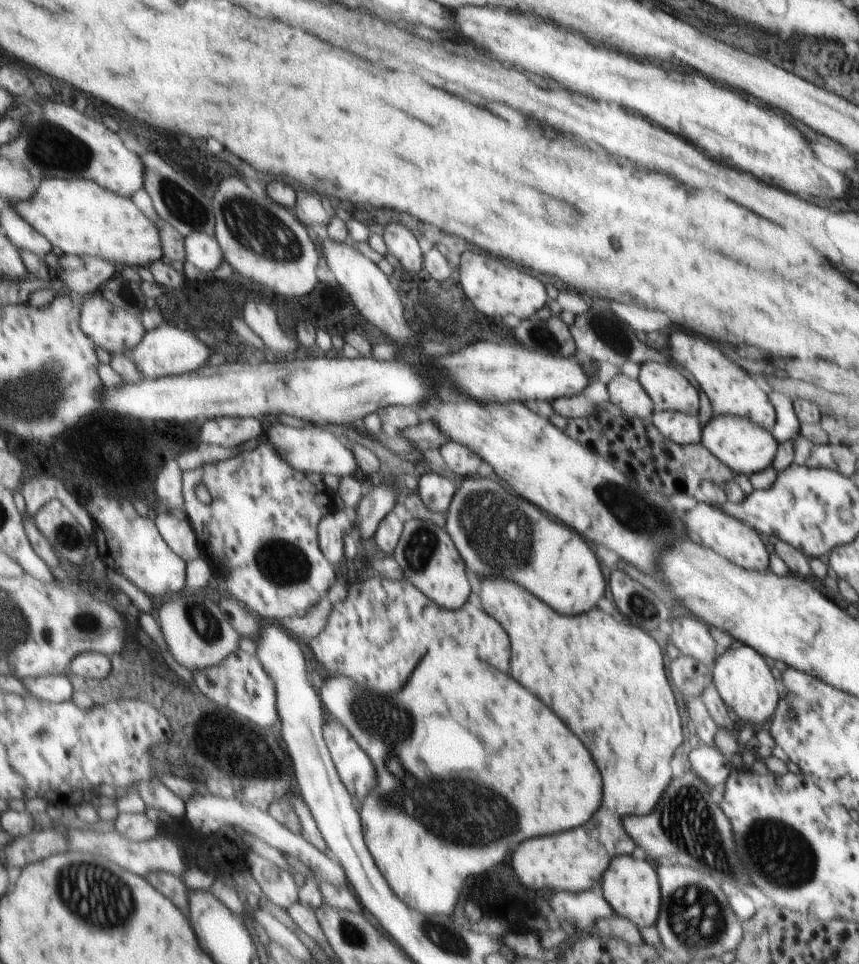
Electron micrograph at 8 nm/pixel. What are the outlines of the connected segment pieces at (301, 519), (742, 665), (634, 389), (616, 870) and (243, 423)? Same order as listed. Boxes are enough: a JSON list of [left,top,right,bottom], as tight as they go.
[[184,442,338,624],[712,644,779,727],[606,374,655,418],[599,855,660,929],[201,418,263,447]]

